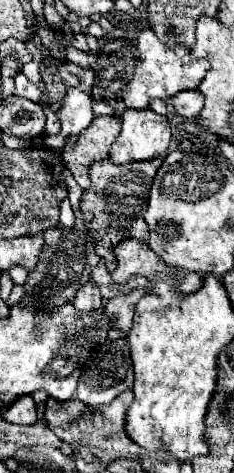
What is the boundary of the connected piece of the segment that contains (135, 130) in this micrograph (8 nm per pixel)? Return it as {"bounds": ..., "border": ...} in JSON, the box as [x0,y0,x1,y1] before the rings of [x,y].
{"bounds":[110,108,172,164],"border":[[[126,108],[122,112],[122,132],[110,148],[110,160],[116,164],[126,164],[166,156],[170,138],[172,132],[166,116],[156,114],[150,108]]]}

